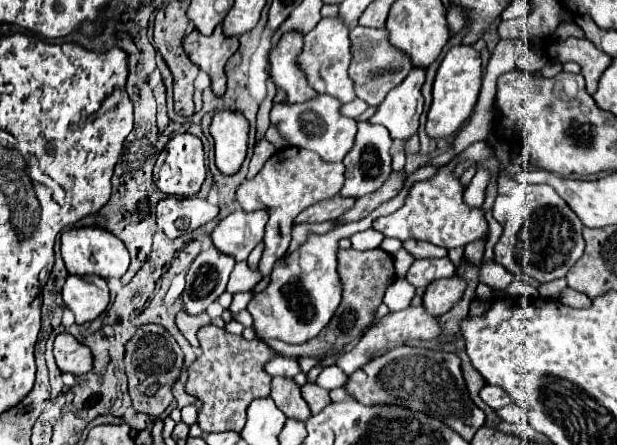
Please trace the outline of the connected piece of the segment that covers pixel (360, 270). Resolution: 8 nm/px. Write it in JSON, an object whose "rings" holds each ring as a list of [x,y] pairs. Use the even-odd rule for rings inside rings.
{"rings":[[[354,248],[338,250],[338,274],[340,274],[340,282],[342,282],[342,302],[340,302],[336,314],[332,316],[332,320],[328,322],[328,326],[320,332],[320,336],[300,345],[286,344],[277,339],[264,341],[275,351],[282,352],[284,356],[312,356],[312,358],[320,358],[334,348],[340,348],[340,346],[348,348],[350,344],[354,344],[362,336],[362,332],[372,324],[374,308],[380,306],[384,290],[396,278],[394,262],[392,262],[392,256],[380,248],[366,250],[366,252],[358,252]]]}

